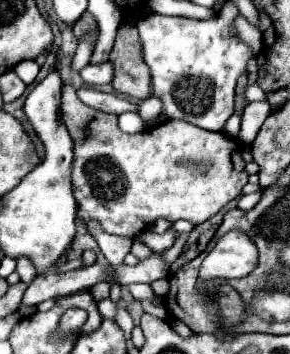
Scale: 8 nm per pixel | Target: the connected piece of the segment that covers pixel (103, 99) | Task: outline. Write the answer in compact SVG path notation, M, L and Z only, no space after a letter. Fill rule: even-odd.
M79 87L77 89L77 97L93 107L93 109L99 109L99 111L109 111L109 113L123 113L123 111L135 111L137 107L131 107L131 103L123 97L115 97L113 93L103 93L103 91L97 91L93 87Z

